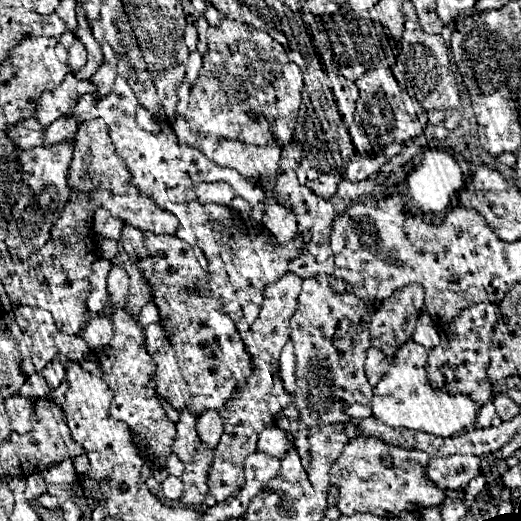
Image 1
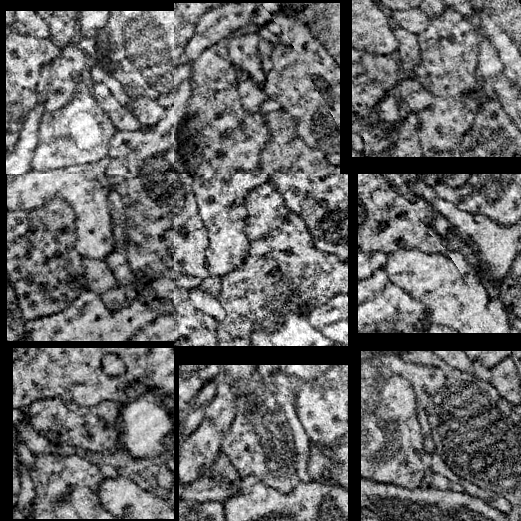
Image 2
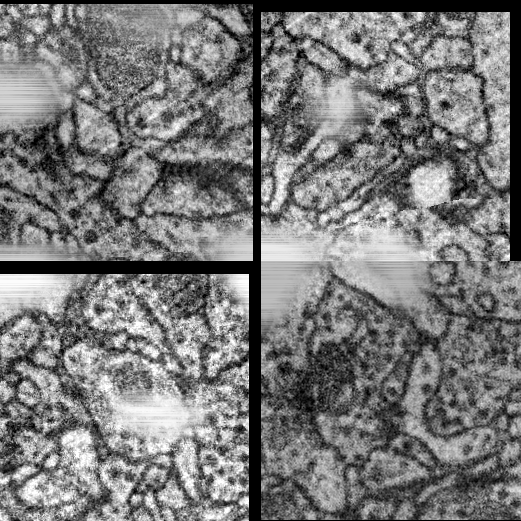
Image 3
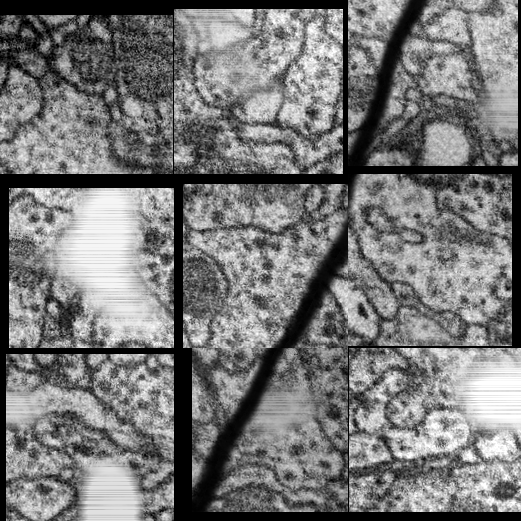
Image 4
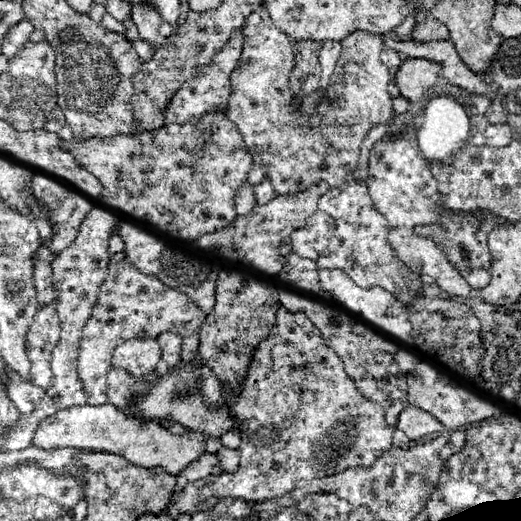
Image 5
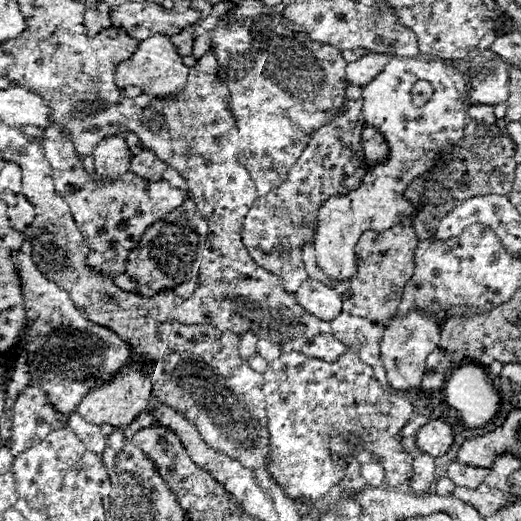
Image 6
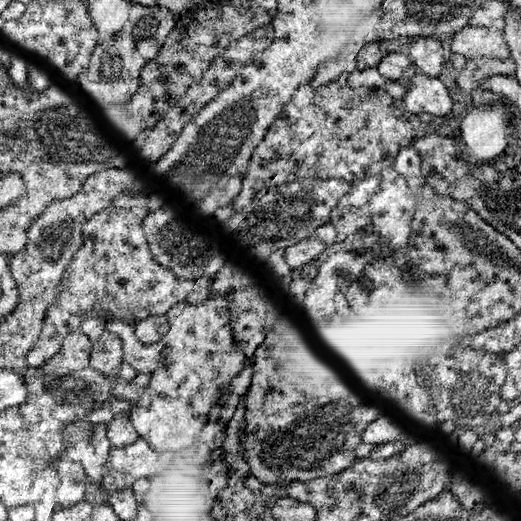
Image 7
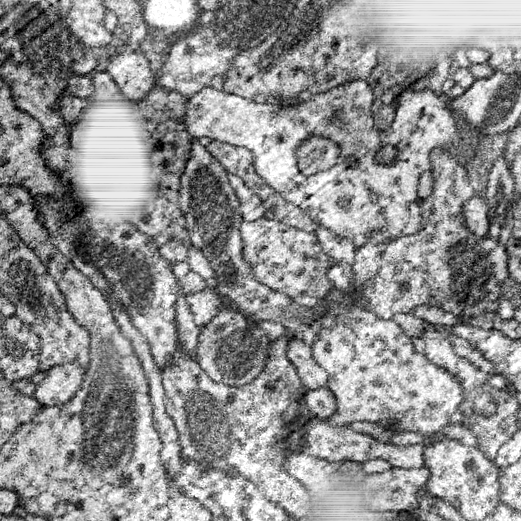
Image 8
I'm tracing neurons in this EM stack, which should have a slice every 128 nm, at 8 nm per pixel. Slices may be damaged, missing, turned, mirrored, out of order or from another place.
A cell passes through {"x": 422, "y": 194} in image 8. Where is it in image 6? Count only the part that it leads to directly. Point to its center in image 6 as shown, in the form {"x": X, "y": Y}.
{"x": 375, "y": 148}

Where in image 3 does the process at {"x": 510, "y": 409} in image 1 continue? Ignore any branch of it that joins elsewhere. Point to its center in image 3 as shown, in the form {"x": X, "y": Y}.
{"x": 519, "y": 425}

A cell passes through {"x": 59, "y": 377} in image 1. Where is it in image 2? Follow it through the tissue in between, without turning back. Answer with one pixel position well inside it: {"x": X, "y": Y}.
{"x": 408, "y": 50}

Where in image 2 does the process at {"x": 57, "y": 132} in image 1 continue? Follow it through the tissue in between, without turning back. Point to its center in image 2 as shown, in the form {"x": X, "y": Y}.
{"x": 494, "y": 247}

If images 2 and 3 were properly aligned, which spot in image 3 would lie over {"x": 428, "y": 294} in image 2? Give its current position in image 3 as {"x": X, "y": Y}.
{"x": 118, "y": 175}

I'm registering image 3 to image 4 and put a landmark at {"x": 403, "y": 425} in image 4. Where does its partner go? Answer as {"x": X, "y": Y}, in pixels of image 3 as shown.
{"x": 430, "y": 437}

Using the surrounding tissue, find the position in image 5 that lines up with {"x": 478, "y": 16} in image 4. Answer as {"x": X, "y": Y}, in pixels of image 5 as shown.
{"x": 452, "y": 1}

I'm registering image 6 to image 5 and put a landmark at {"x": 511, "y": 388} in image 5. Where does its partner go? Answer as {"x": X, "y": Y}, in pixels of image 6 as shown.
{"x": 495, "y": 122}

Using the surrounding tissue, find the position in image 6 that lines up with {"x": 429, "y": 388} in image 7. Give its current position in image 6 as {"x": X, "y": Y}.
{"x": 441, "y": 162}

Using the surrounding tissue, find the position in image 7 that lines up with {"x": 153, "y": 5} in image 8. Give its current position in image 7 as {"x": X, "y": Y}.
{"x": 490, "y": 106}

